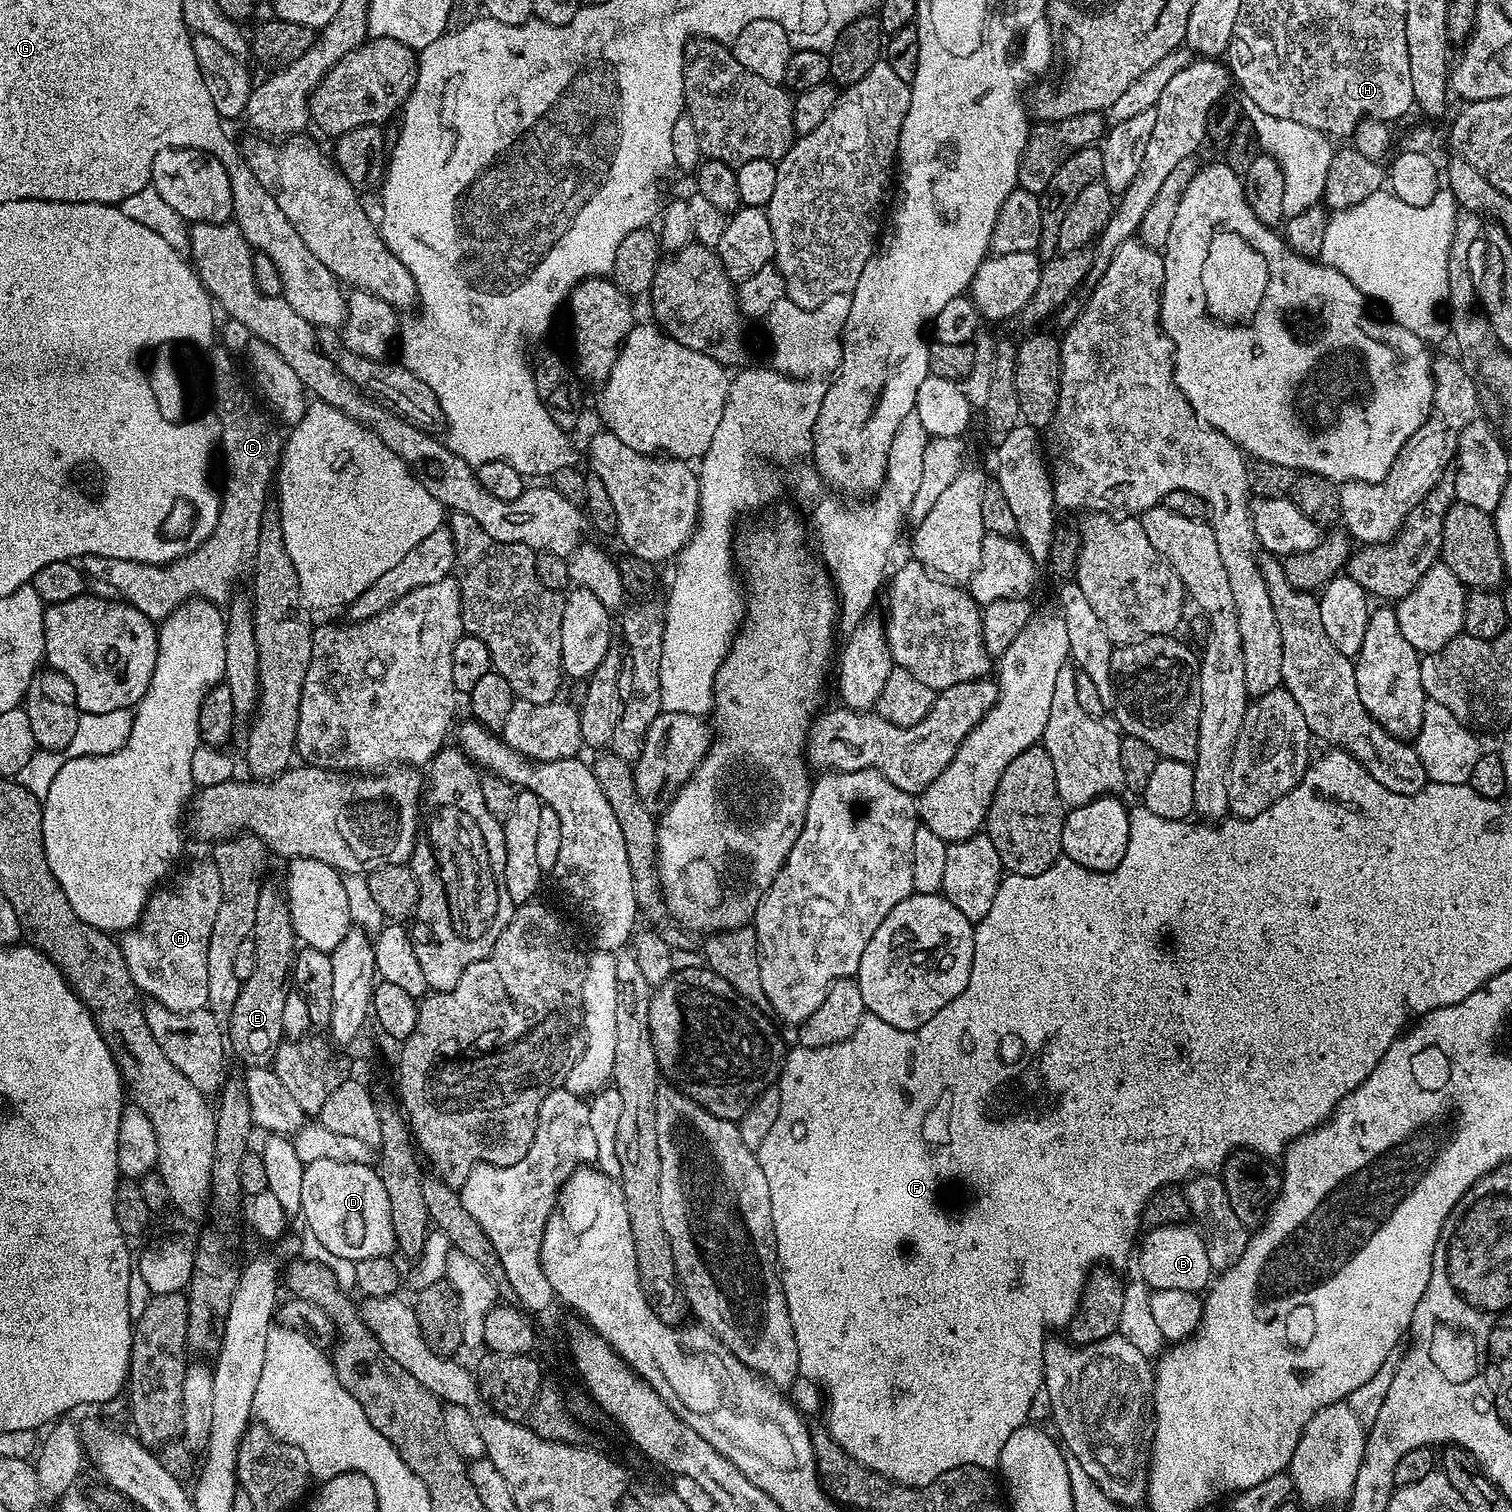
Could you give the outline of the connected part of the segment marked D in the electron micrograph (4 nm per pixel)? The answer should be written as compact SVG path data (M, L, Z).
M310 1162L304 1166L302 1174L302 1206L300 1207L302 1220L308 1223L311 1239L322 1242L330 1254L338 1254L338 1258L347 1260L361 1260L362 1258L378 1258L379 1256L392 1256L397 1251L396 1239L394 1238L394 1222L390 1222L390 1198L386 1198L386 1186L382 1186L382 1178L379 1171L369 1164L355 1164L354 1162Z

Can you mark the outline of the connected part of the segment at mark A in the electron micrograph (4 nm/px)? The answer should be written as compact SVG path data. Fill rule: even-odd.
M211 862L192 864L177 880L171 880L153 891L143 914L140 915L139 924L125 931L119 937L118 943L126 958L130 978L143 995L145 992L146 995L152 996L148 998L155 1003L175 1012L193 1012L207 1005L207 947L210 944L210 932L221 899L222 881L218 878L216 865Z

